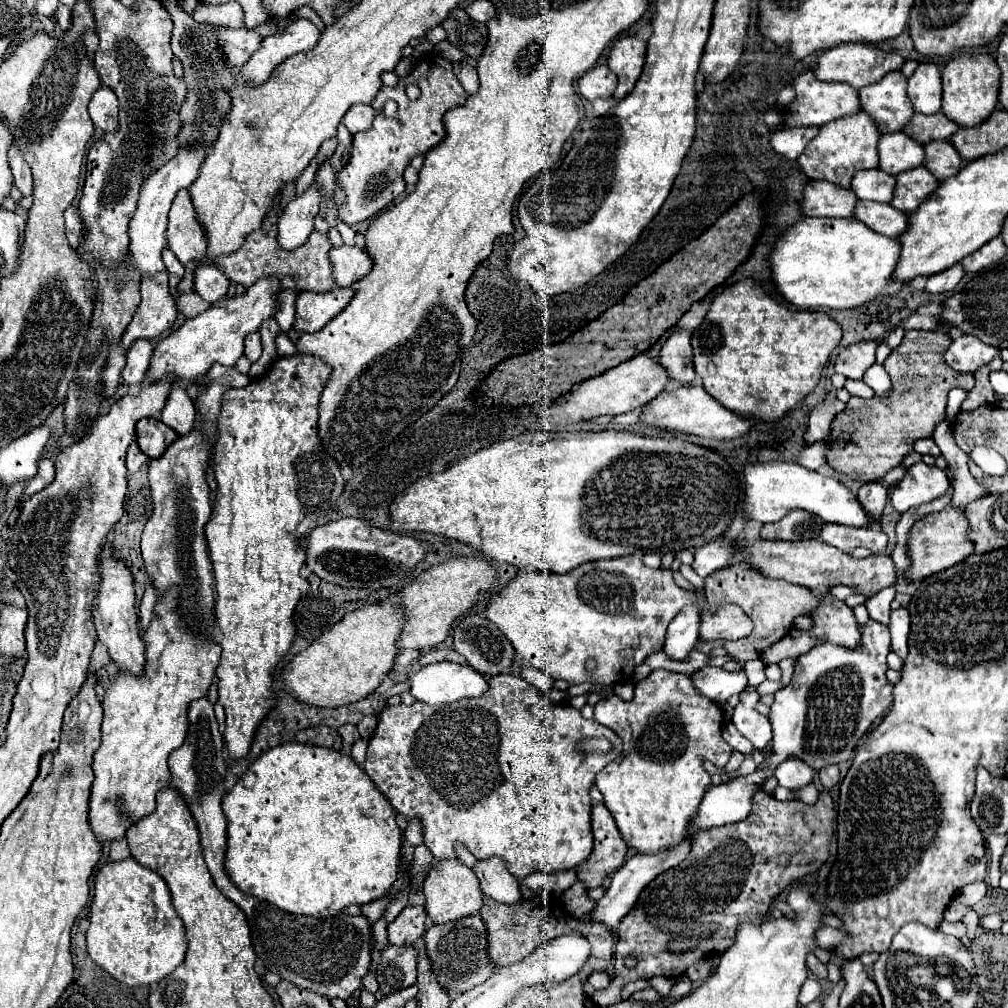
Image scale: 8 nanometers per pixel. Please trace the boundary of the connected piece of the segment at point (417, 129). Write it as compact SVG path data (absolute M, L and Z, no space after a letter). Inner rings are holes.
M433 57L427 61L419 61L417 67L403 79L399 79L397 87L381 87L377 97L373 99L375 121L373 127L365 133L353 135L353 151L349 163L339 173L339 185L347 193L347 203L339 209L339 219L347 225L361 223L387 205L391 205L405 191L403 169L415 155L425 155L429 149L439 145L445 139L445 123L443 115L447 109L463 105L467 99L465 89L455 77L451 61L443 57ZM407 85L417 85L421 89L421 97L417 101L409 101L405 95ZM385 101L397 101L397 117L389 119L383 115Z

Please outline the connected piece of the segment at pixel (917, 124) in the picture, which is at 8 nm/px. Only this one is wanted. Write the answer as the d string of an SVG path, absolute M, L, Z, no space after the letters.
M915 113L911 121L905 125L903 133L913 137L919 145L927 145L929 141L951 137L957 129L959 127L953 121L949 121L943 113L935 113L935 115Z

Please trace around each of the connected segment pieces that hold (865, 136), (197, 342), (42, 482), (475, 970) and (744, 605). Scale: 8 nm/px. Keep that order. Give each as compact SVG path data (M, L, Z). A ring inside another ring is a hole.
M863 111L851 117L841 117L837 121L831 121L819 129L819 133L809 141L801 157L797 159L801 171L809 179L823 179L831 181L835 185L841 185L843 189L849 189L851 179L861 169L873 169L879 165L877 157L877 141L879 131L873 125L871 117Z
M261 279L253 287L249 287L243 295L225 299L221 305L213 305L195 319L187 319L177 331L159 341L153 351L149 373L145 383L155 383L161 377L173 377L173 381L197 381L203 377L213 363L233 367L237 359L243 355L243 339L249 333L259 331L261 323L277 313L275 293L279 291L277 279Z
M41 459L41 461L39 461L39 471L37 471L37 475L27 481L23 493L25 493L27 497L31 497L33 493L45 489L45 487L53 481L53 477L55 477L55 465L53 465L53 461L51 461L51 459Z
M479 913L443 925L433 925L431 929L427 929L423 941L429 959L453 959L453 995L465 993L475 985L481 985L497 971L487 955L487 931Z
M737 563L733 567L725 567L725 569L711 573L705 579L705 597L707 597L709 609L713 609L713 611L721 609L721 605L725 605L725 603L739 605L747 613L747 617L753 621L755 629L745 639L739 639L739 641L699 641L695 645L695 649L697 651L701 649L705 655L709 655L711 649L723 647L723 649L727 649L729 657L741 665L751 661L751 659L759 659L761 653L769 645L777 643L781 637L785 637L791 631L795 617L807 615L819 603L819 599L807 587L793 585L793 583L787 583L781 579L777 579L777 581L767 579L767 577L759 575L757 571L749 569L747 563Z

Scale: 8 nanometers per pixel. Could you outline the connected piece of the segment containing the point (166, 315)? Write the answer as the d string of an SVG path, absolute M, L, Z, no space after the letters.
M161 271L141 279L141 303L123 335L123 349L129 349L137 339L153 339L171 329L177 319L175 297L169 291L169 275Z

